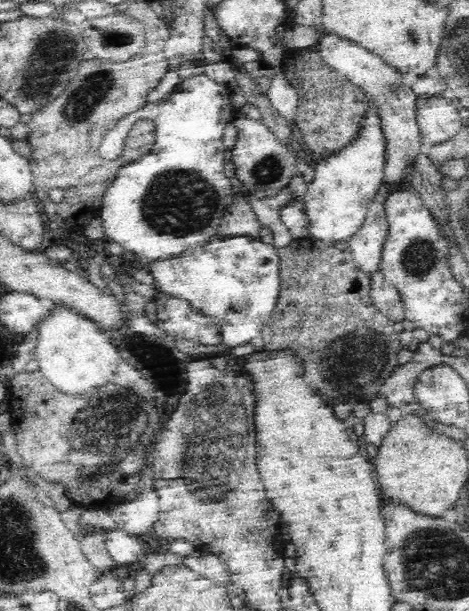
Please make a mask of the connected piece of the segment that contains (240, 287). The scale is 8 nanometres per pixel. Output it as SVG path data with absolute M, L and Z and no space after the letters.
M215 235L195 249L177 257L149 263L157 291L189 301L201 314L217 321L226 347L249 343L261 335L263 326L276 309L281 291L281 260L278 249L250 235Z

